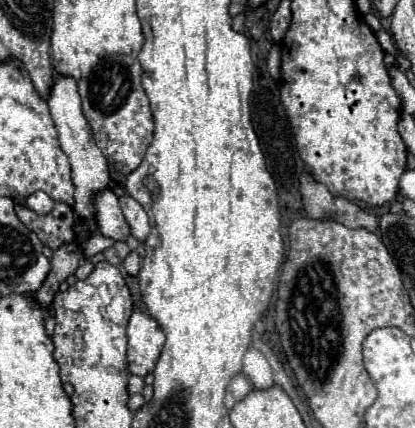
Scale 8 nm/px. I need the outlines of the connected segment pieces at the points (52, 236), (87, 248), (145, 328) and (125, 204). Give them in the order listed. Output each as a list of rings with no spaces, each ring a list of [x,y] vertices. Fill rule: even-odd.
[[[16,199],[16,215],[30,231],[34,231],[40,237],[44,245],[52,249],[58,249],[62,243],[70,243],[70,239],[74,239],[72,227],[76,215],[64,203],[56,203],[48,217],[38,217],[34,211],[22,207]]]
[[[94,233],[94,235],[84,243],[84,255],[90,259],[90,257],[94,257],[96,253],[100,253],[100,251],[112,247],[114,243],[116,243],[114,239],[104,237],[104,235],[100,235],[100,233]]]
[[[134,311],[128,321],[128,369],[134,375],[148,375],[154,371],[160,349],[164,347],[164,333],[154,317]]]
[[[130,195],[120,197],[120,207],[122,207],[122,211],[124,211],[124,217],[126,217],[128,225],[130,225],[132,235],[134,235],[140,243],[144,243],[146,237],[148,237],[148,233],[150,233],[150,223],[148,223],[146,211],[144,211],[142,205],[140,205],[136,199],[132,199]]]

